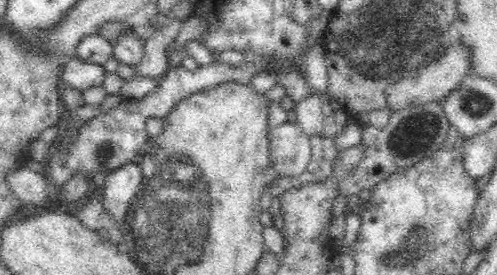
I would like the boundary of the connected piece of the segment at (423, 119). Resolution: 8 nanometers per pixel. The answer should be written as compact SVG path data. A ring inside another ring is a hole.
M444 99L442 101L432 101L426 105L410 105L406 109L400 109L390 115L390 121L384 129L376 129L372 125L362 125L362 145L368 147L368 153L360 167L354 173L346 173L338 181L338 193L340 195L360 195L360 191L370 191L374 189L382 179L390 177L398 169L408 169L422 159L430 157L436 153L444 139L448 137L450 123L444 111Z

